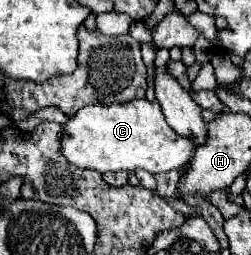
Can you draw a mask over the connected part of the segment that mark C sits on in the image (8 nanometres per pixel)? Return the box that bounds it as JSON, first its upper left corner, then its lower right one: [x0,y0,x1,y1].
[62,99,196,175]

